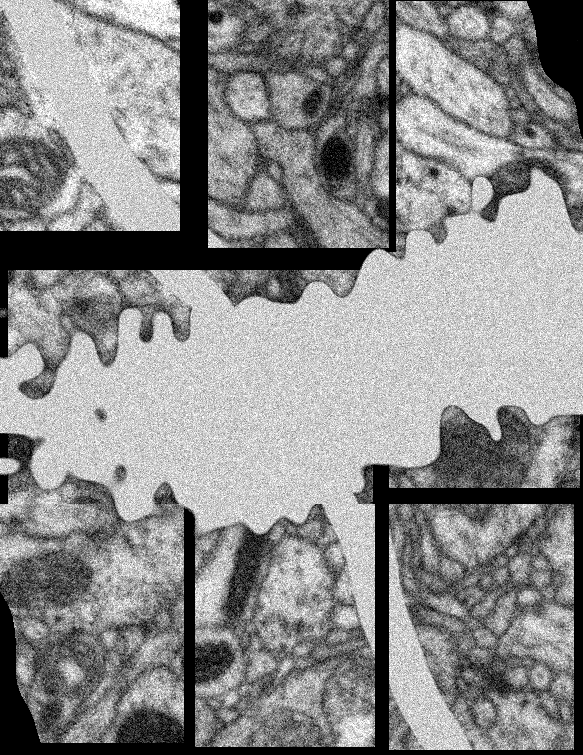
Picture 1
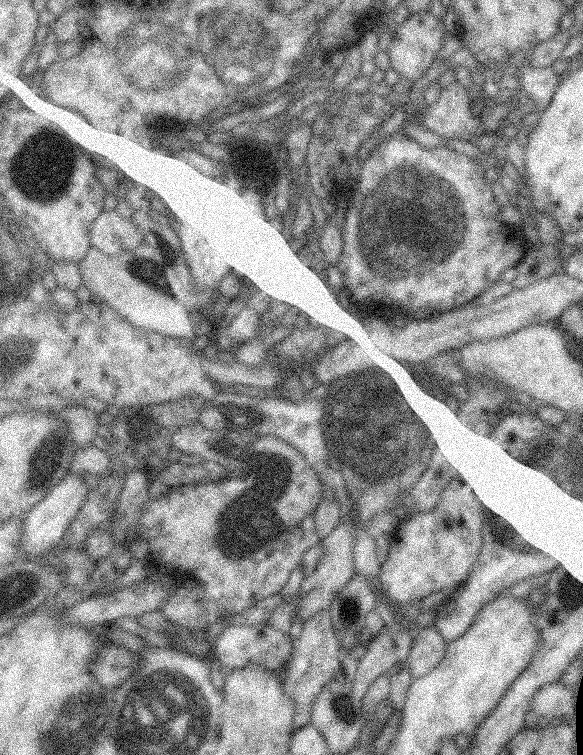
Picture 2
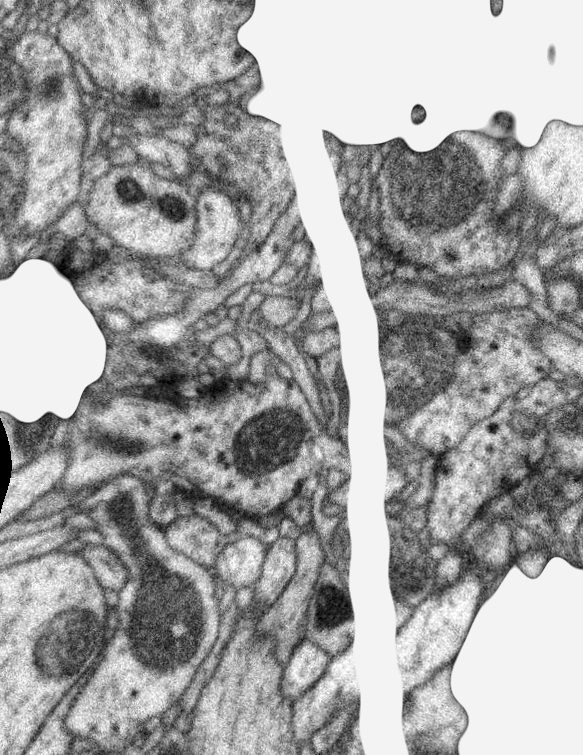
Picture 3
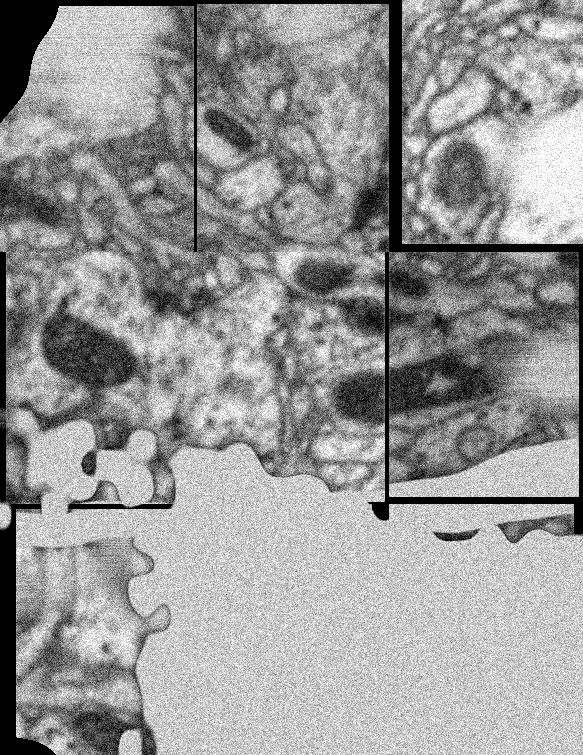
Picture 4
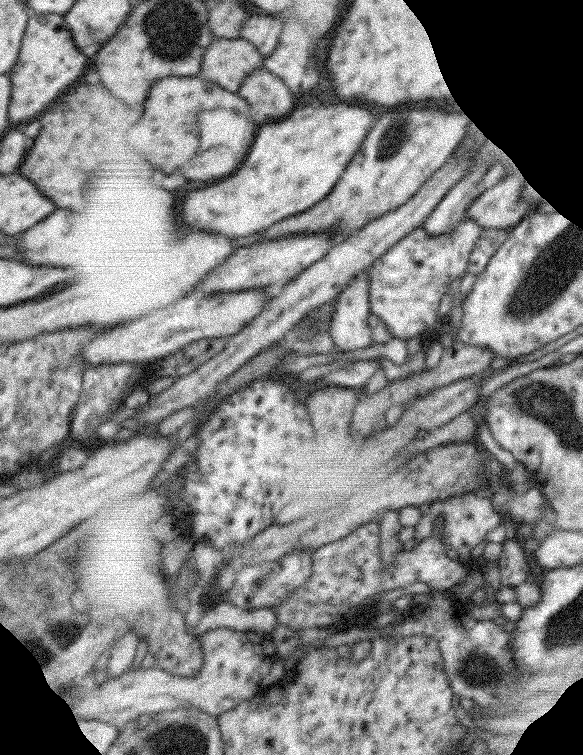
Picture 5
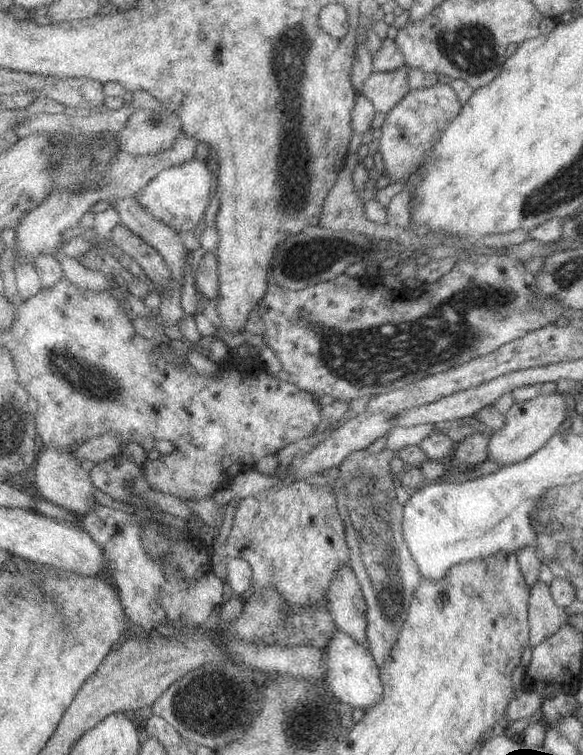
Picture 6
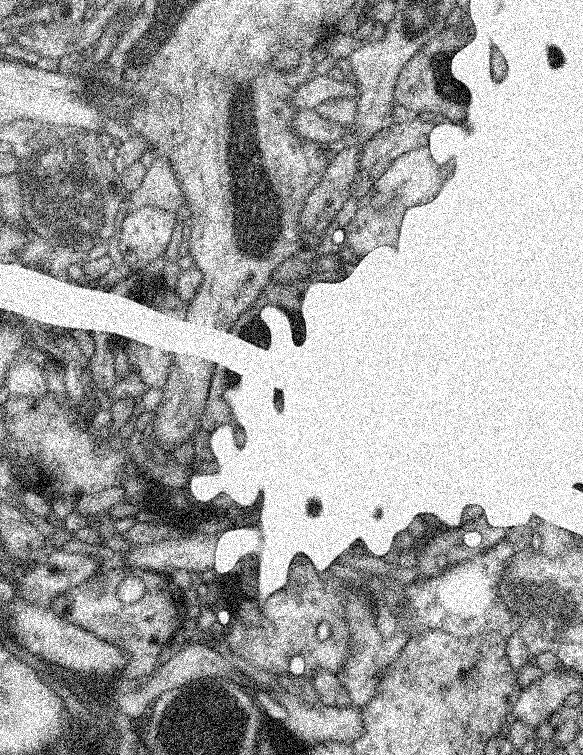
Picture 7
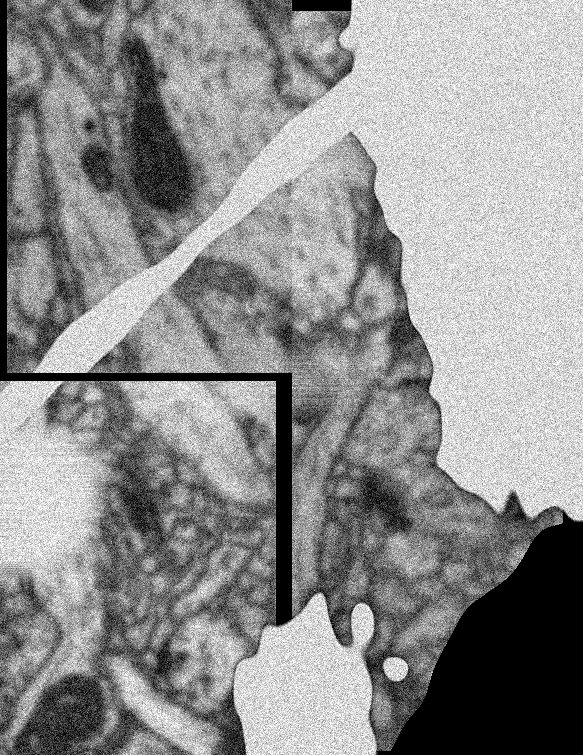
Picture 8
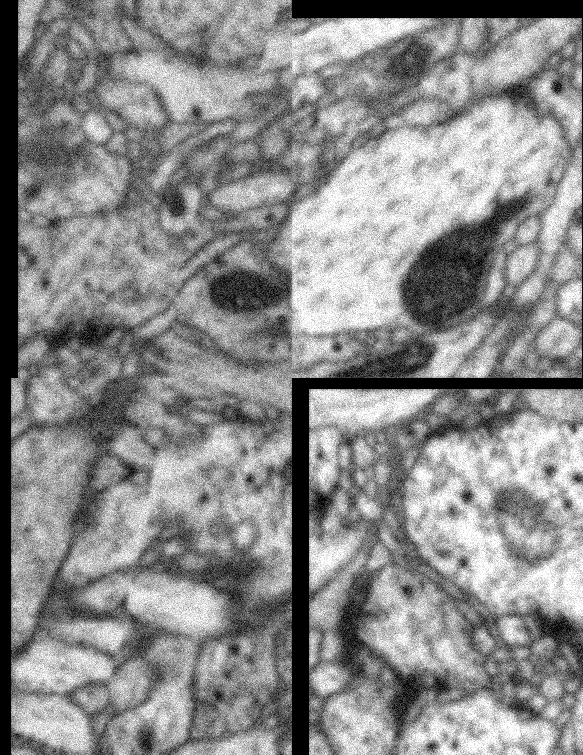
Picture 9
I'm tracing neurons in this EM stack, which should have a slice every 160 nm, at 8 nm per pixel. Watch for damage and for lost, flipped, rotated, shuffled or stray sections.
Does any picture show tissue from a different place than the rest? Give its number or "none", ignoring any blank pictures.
5

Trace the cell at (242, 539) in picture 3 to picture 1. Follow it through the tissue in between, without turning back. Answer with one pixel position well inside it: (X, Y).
(264, 193)

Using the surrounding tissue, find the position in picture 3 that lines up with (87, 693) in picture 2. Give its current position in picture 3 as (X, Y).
(99, 598)

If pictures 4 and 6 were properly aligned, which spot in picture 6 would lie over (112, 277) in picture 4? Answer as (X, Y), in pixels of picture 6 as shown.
(101, 312)

